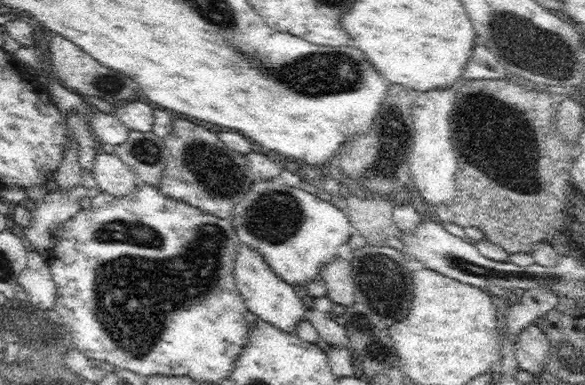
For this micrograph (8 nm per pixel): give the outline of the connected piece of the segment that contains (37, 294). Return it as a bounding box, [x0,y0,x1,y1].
[19,251,57,310]

